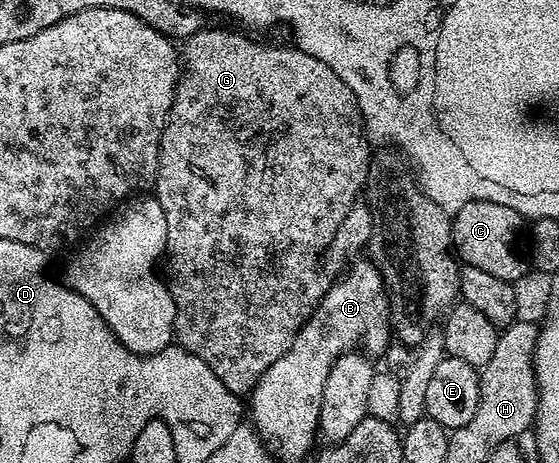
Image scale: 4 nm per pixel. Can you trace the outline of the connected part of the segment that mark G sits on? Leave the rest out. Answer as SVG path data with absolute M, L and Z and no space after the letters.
M200 29L193 33L181 47L181 74L173 97L171 112L165 129L159 135L159 168L153 184L154 198L165 209L165 229L167 230L167 250L165 267L171 274L169 290L175 306L174 342L185 348L193 357L201 357L213 373L217 373L221 385L234 395L246 396L257 385L257 381L289 349L304 319L319 303L325 290L325 276L321 270L323 250L333 241L337 225L345 221L345 213L360 198L367 182L367 170L373 154L372 144L363 129L361 109L353 89L325 65L309 53L294 46L270 47L258 43L247 35L235 31L207 31Z

